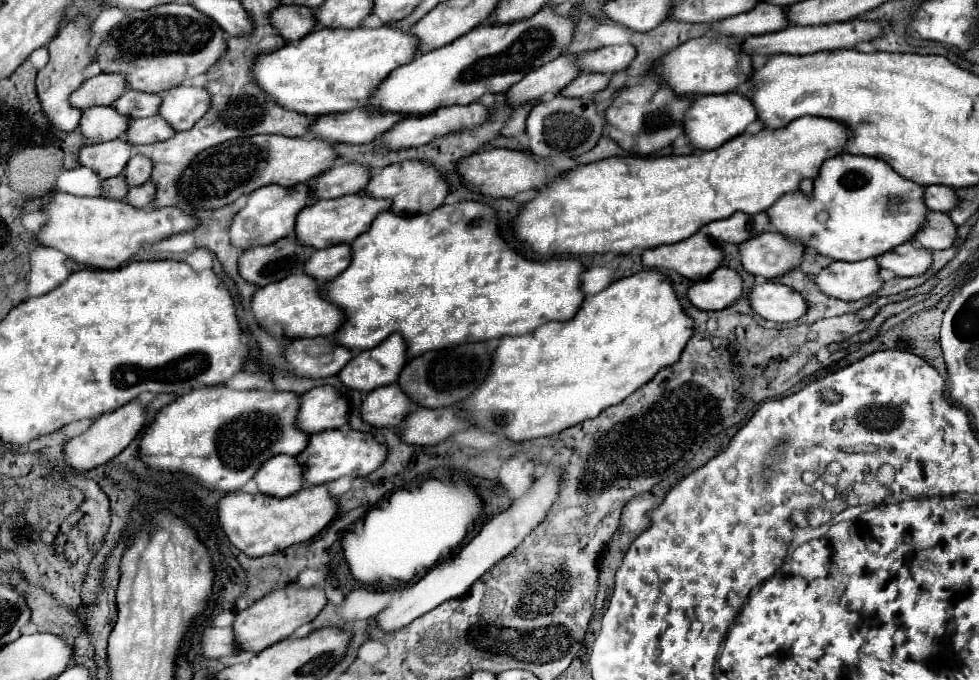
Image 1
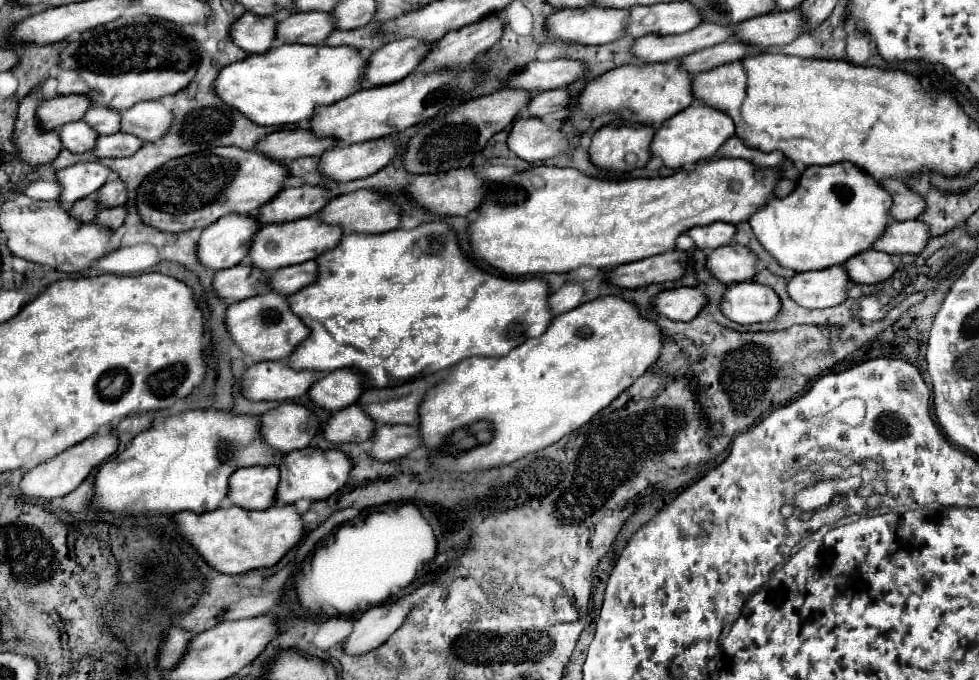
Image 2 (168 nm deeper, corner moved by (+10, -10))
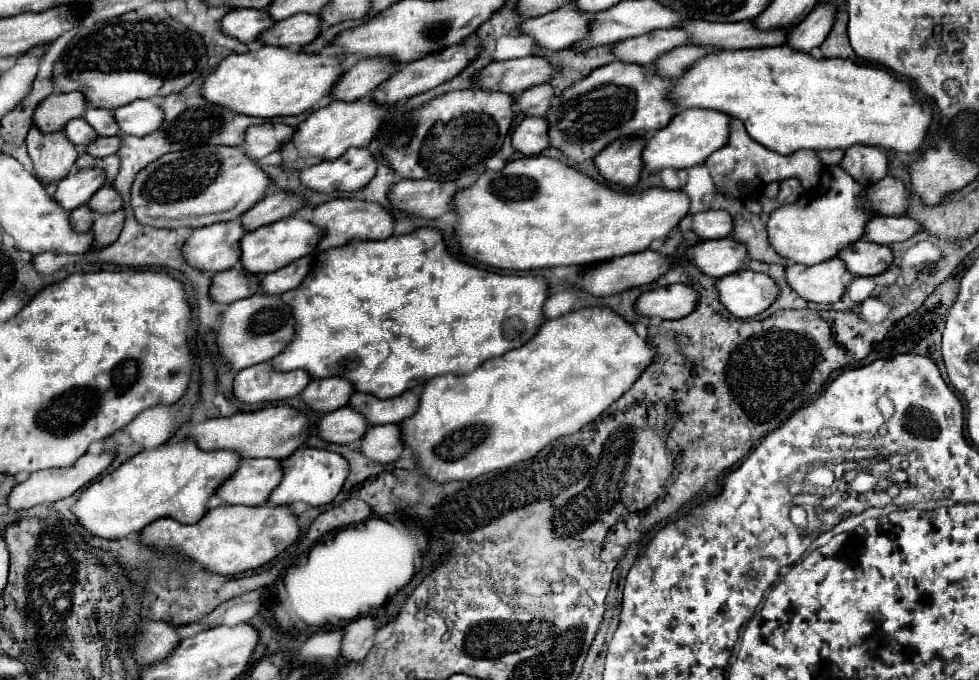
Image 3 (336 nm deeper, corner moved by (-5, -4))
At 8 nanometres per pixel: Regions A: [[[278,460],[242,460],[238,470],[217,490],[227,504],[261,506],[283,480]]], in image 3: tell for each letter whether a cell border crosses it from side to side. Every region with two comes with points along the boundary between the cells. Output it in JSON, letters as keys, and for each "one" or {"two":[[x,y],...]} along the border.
{"A":"one"}

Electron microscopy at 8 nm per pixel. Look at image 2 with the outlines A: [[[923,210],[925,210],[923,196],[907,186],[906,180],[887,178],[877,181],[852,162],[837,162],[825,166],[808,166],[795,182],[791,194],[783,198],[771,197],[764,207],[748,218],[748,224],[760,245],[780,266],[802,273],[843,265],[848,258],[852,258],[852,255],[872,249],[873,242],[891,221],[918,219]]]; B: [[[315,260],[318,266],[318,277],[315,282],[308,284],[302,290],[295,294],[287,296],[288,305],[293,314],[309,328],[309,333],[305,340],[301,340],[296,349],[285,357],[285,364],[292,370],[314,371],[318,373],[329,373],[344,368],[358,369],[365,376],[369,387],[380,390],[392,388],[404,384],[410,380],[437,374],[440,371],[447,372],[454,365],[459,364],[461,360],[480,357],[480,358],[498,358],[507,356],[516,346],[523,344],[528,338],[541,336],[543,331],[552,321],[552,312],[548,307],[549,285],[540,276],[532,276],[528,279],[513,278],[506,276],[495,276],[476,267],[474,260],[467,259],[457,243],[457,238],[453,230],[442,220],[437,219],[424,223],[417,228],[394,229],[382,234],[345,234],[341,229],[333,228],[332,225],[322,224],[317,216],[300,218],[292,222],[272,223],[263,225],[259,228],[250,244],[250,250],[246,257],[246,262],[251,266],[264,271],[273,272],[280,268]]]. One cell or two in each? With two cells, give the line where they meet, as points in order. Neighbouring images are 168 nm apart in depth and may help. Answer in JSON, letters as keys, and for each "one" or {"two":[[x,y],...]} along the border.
{"A":{"two":[[879,181],[879,185],[891,197],[891,205],[888,211],[888,216],[891,220]]},"B":{"two":[[342,233],[334,246],[325,249],[315,259]]}}

